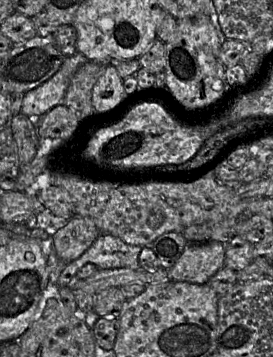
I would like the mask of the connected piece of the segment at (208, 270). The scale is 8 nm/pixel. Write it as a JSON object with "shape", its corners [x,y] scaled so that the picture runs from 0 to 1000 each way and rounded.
{"shape":[[[795,675],[689,681],[637,745],[615,756],[615,782],[641,790],[758,796],[821,748],[828,683]]]}

